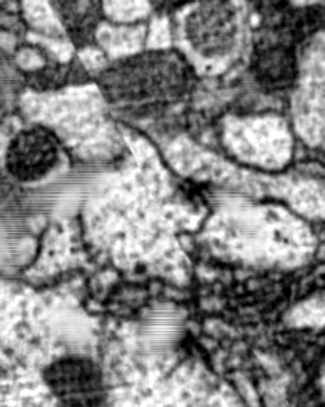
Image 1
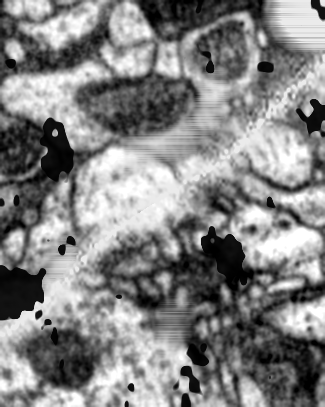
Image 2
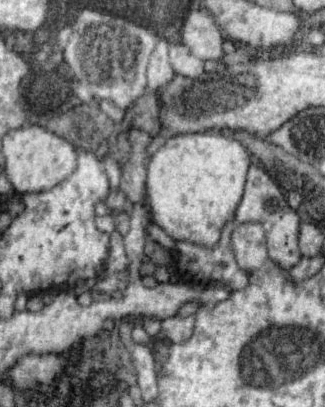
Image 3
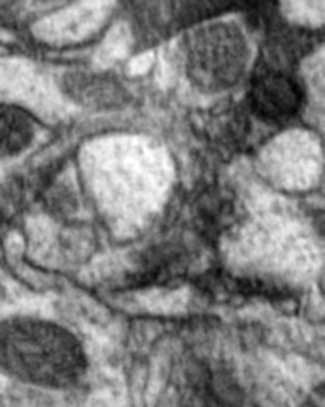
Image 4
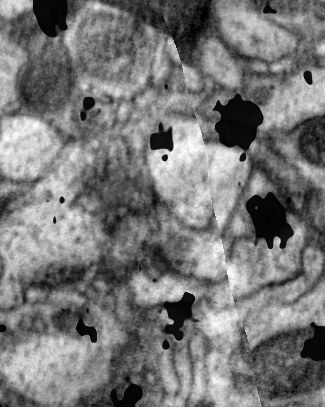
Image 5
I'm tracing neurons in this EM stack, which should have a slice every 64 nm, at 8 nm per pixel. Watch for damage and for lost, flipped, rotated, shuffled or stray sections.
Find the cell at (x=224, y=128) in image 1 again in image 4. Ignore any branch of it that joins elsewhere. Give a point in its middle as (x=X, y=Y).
(x=292, y=159)

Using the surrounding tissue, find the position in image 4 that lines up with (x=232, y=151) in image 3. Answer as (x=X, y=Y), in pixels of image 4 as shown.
(x=92, y=151)

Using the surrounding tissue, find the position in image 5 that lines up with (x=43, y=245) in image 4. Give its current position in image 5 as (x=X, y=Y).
(x=284, y=257)

